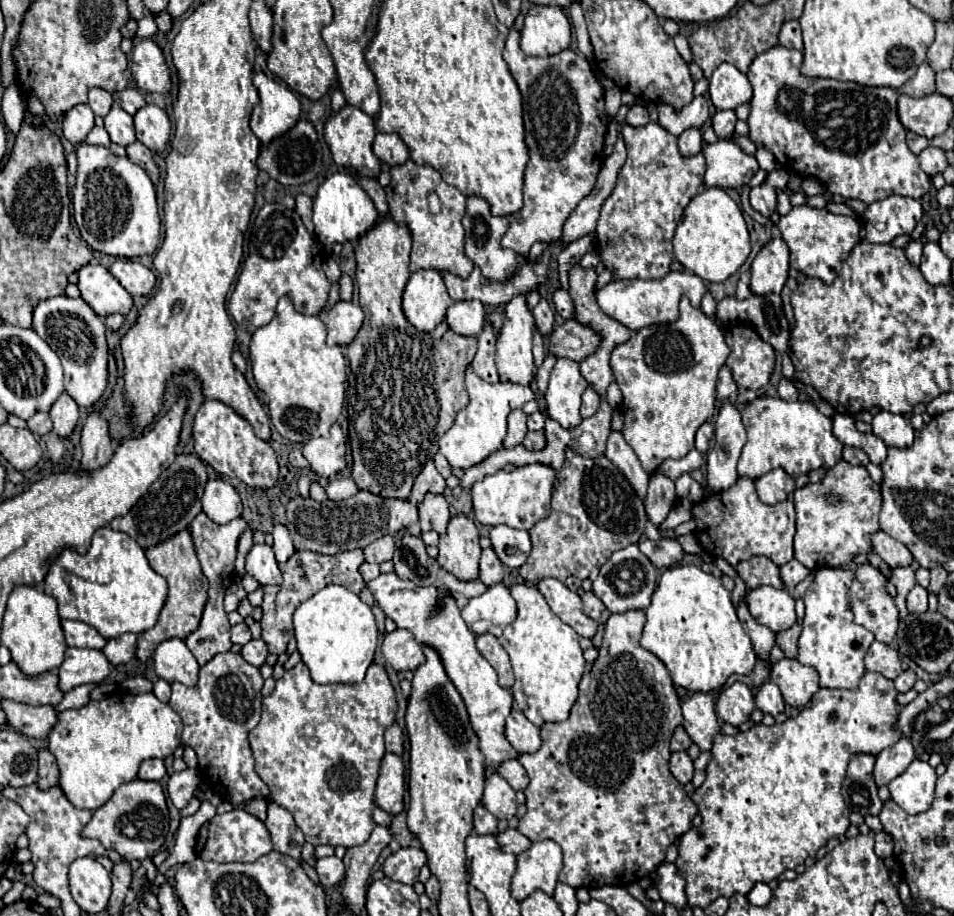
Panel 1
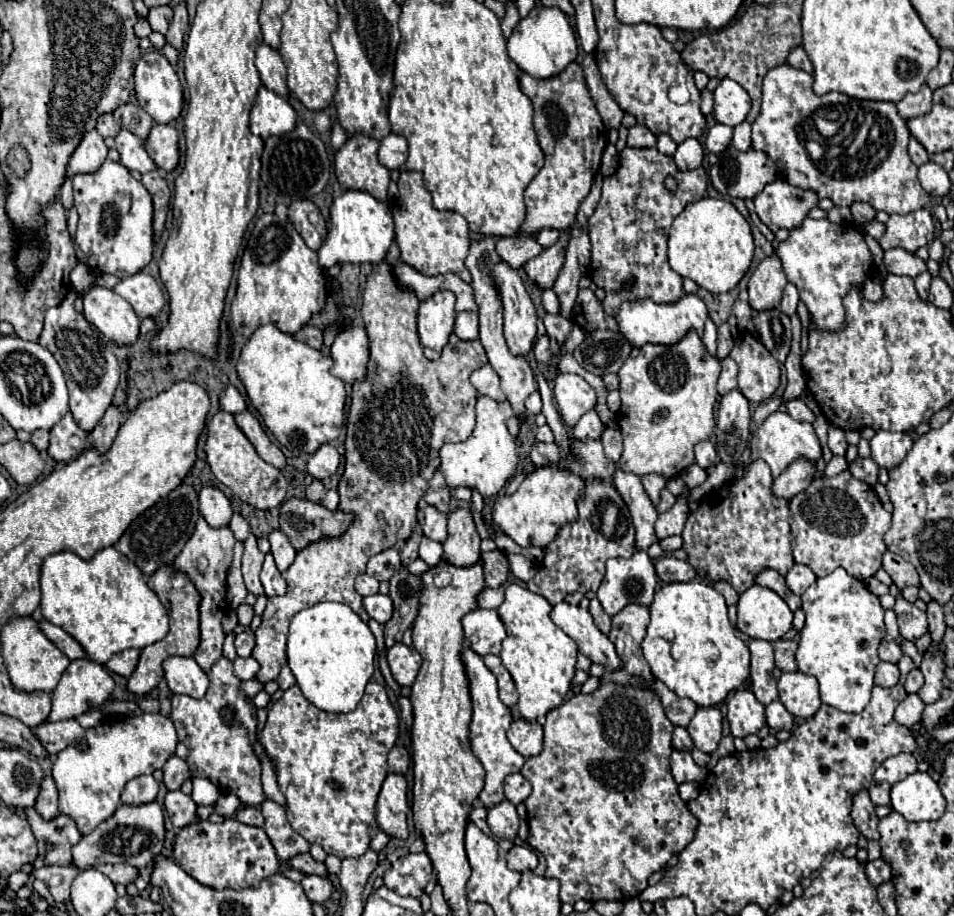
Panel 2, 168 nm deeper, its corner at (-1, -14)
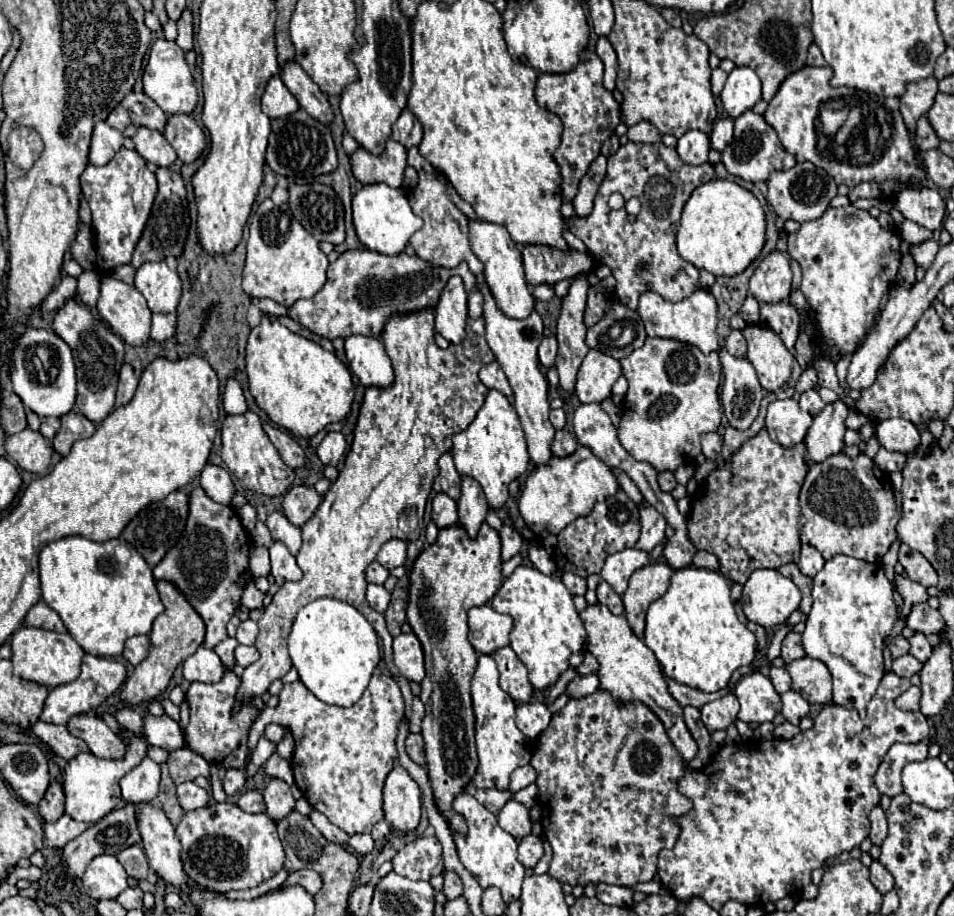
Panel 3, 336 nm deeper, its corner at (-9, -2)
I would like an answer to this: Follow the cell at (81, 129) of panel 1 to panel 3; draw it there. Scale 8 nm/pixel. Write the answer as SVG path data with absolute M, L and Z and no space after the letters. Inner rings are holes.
M100 121L94 127L94 135L92 135L92 145L90 145L90 163L92 165L106 165L116 151L122 147L124 135L110 127L106 121Z

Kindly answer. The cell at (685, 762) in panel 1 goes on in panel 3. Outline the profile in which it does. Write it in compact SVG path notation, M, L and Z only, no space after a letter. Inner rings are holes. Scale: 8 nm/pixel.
M598 603L598 605L586 607L580 613L580 619L582 619L586 633L588 633L588 651L598 659L598 665L600 665L600 669L596 673L600 679L600 689L608 691L616 703L640 701L646 707L650 707L656 713L656 717L662 721L670 741L680 751L684 761L688 763L690 759L694 759L694 755L698 753L698 745L692 739L692 735L684 723L682 707L670 695L668 685L666 685L666 677L662 673L662 667L660 667L656 655L644 645L644 641L640 641L634 635L626 617L624 615L612 615L606 605Z

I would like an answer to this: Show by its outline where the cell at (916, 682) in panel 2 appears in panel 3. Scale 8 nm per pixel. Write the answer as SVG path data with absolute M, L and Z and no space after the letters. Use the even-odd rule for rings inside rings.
M914 631L914 635L908 639L908 643L910 643L910 655L916 657L918 661L924 663L932 655L932 647L930 647L926 635L922 635L920 631Z

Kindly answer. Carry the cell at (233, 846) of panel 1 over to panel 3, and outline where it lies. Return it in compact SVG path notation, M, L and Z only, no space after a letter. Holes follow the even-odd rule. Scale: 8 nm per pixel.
M214 803L202 809L188 811L184 819L180 821L180 825L176 827L176 835L182 845L180 857L182 857L184 871L202 891L226 893L232 889L252 889L268 881L270 877L274 877L284 865L284 847L282 847L282 841L278 839L276 823L266 813L252 815L242 811L234 803Z

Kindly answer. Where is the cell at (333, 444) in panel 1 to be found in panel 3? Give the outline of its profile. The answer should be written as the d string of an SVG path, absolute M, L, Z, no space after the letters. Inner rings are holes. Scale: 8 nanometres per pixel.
M330 431L326 433L326 437L322 439L322 443L316 449L320 461L324 465L338 465L342 455L346 453L346 439L340 431Z

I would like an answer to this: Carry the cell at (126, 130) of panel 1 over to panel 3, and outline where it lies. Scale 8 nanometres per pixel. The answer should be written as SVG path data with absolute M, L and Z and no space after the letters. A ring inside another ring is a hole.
M140 127L134 137L134 143L136 143L136 151L150 163L156 163L160 167L170 167L176 161L176 151L166 141L166 137L160 135L158 131Z

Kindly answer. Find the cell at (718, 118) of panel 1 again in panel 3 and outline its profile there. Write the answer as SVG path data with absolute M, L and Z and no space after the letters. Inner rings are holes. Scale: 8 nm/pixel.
M720 119L716 125L714 125L714 129L712 129L712 133L710 133L710 141L712 141L712 149L716 149L716 151L724 151L724 147L730 143L730 139L732 139L732 119Z

